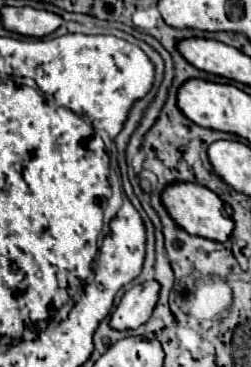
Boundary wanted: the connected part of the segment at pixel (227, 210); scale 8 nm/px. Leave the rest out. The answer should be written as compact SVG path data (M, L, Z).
M176 183L176 185L168 185L168 189L164 189L162 193L162 203L168 209L170 217L188 233L204 237L204 239L212 239L218 243L224 243L232 237L234 231L234 221L232 217L232 207L228 203L224 203L216 193L212 193L210 189L198 185L198 183Z

